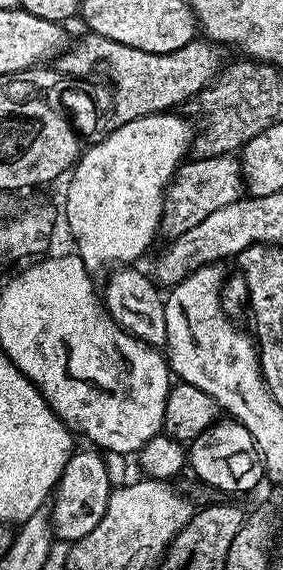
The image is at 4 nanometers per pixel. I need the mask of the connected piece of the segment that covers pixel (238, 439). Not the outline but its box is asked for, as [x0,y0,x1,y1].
[187,419,266,493]

